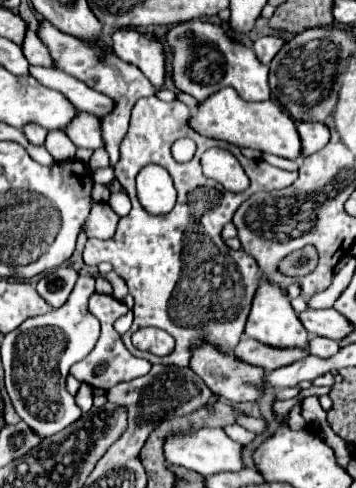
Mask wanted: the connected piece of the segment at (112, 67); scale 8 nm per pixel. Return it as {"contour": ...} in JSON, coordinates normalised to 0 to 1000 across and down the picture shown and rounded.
{"contour":[[[129,41],[118,45],[112,53],[112,78],[118,86],[135,94],[152,127],[157,127],[157,139],[191,148],[197,156],[230,164],[236,172],[247,172],[258,184],[270,189],[287,189],[298,197],[309,197],[315,205],[326,205],[326,217],[320,225],[287,242],[287,283],[298,291],[298,311],[309,316],[309,340],[320,344],[320,336],[331,332],[337,324],[337,291],[348,279],[337,279],[337,266],[354,266],[360,262],[360,246],[365,246],[365,225],[371,217],[382,213],[388,201],[404,201],[404,197],[433,197],[438,193],[438,180],[421,172],[421,164],[410,164],[410,156],[371,131],[354,131],[343,127],[315,102],[309,111],[287,111],[287,107],[270,107],[258,98],[247,98],[242,90],[230,90],[219,78],[208,74],[191,74],[157,57],[146,57],[146,49],[135,49]]]}

